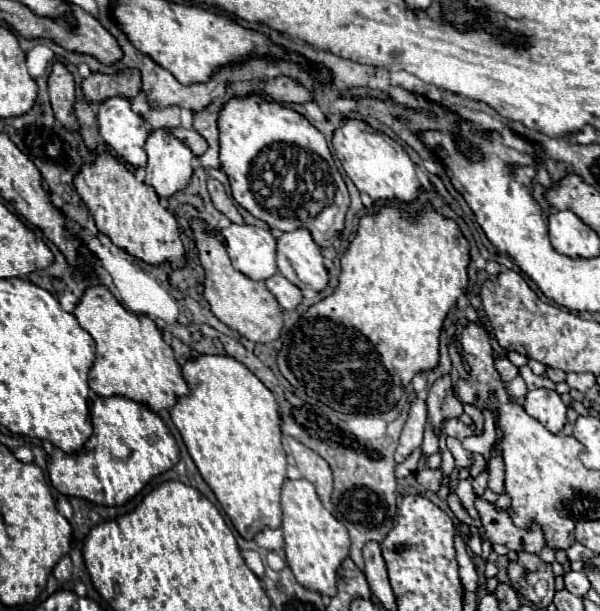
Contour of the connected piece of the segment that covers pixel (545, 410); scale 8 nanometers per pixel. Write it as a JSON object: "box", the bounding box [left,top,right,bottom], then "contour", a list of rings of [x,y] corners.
{"box":[524,388,568,434],"contour":[[[546,388],[530,390],[526,394],[524,410],[552,434],[558,434],[562,430],[562,426],[566,424],[568,408],[556,390],[546,390]]]}

